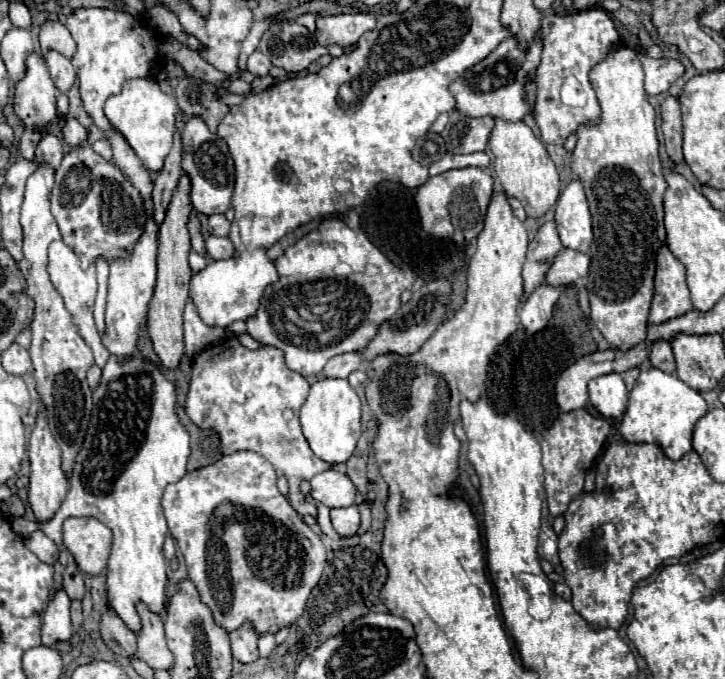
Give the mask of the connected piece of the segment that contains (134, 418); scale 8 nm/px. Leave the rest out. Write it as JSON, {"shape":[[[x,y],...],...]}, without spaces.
{"shape":[[[110,356],[108,364],[102,370],[102,380],[94,390],[94,408],[88,432],[84,436],[84,444],[76,456],[76,464],[70,474],[70,490],[56,512],[56,516],[44,524],[40,530],[52,538],[60,548],[59,562],[66,567],[69,552],[62,539],[62,525],[70,516],[94,516],[102,524],[106,524],[112,534],[112,554],[108,562],[106,574],[106,594],[108,608],[134,632],[140,632],[140,614],[136,614],[136,602],[144,602],[148,610],[154,614],[162,614],[166,610],[166,584],[168,584],[168,566],[162,554],[162,544],[168,534],[166,518],[162,512],[162,494],[168,484],[178,482],[186,474],[186,462],[190,456],[190,438],[186,428],[178,422],[174,412],[176,408],[176,388],[168,382],[162,372],[148,360],[132,358],[126,364],[120,364],[114,356]]]}

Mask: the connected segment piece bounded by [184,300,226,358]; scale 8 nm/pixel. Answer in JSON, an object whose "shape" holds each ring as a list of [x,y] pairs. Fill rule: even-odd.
{"shape":[[[188,300],[184,310],[184,344],[186,344],[186,356],[194,358],[204,348],[220,342],[226,338],[226,332],[222,328],[210,328],[206,326],[200,316],[194,310],[192,300]]]}

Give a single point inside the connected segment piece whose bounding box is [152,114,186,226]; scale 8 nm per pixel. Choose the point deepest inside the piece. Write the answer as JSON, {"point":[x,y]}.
{"point":[165,182]}

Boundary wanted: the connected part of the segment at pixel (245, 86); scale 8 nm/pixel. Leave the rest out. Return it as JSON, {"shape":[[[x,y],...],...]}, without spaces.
{"shape":[[[238,78],[238,80],[234,80],[234,82],[230,82],[230,92],[234,92],[234,94],[240,94],[240,96],[250,96],[252,94],[252,86],[246,82],[246,80],[242,80],[242,78]]]}

